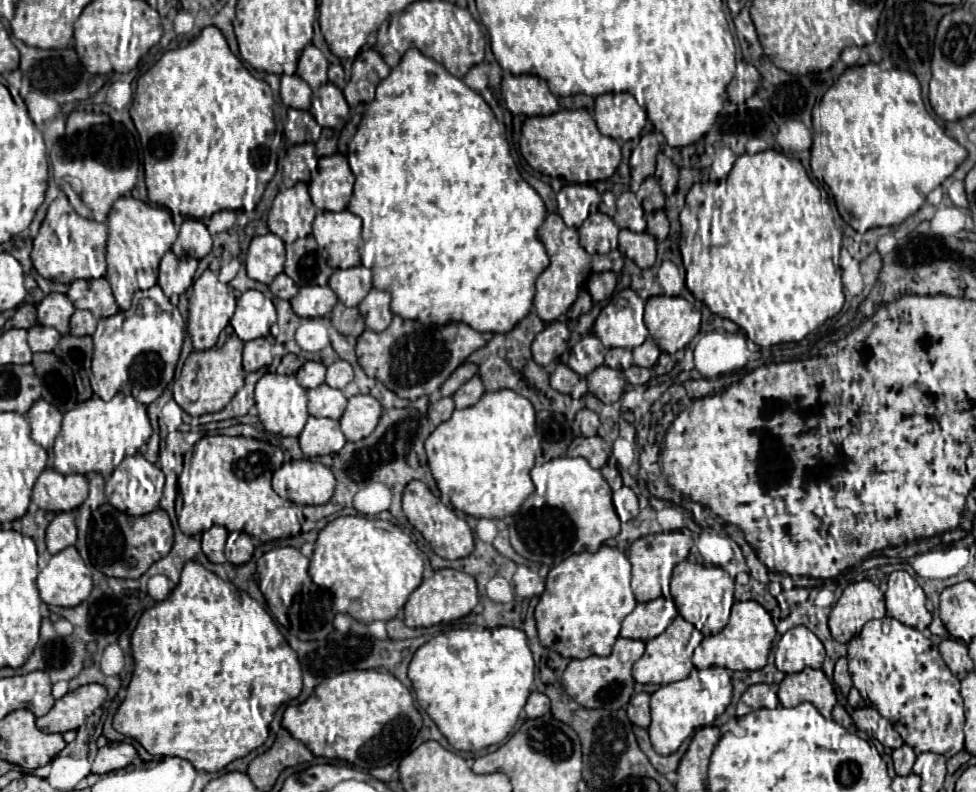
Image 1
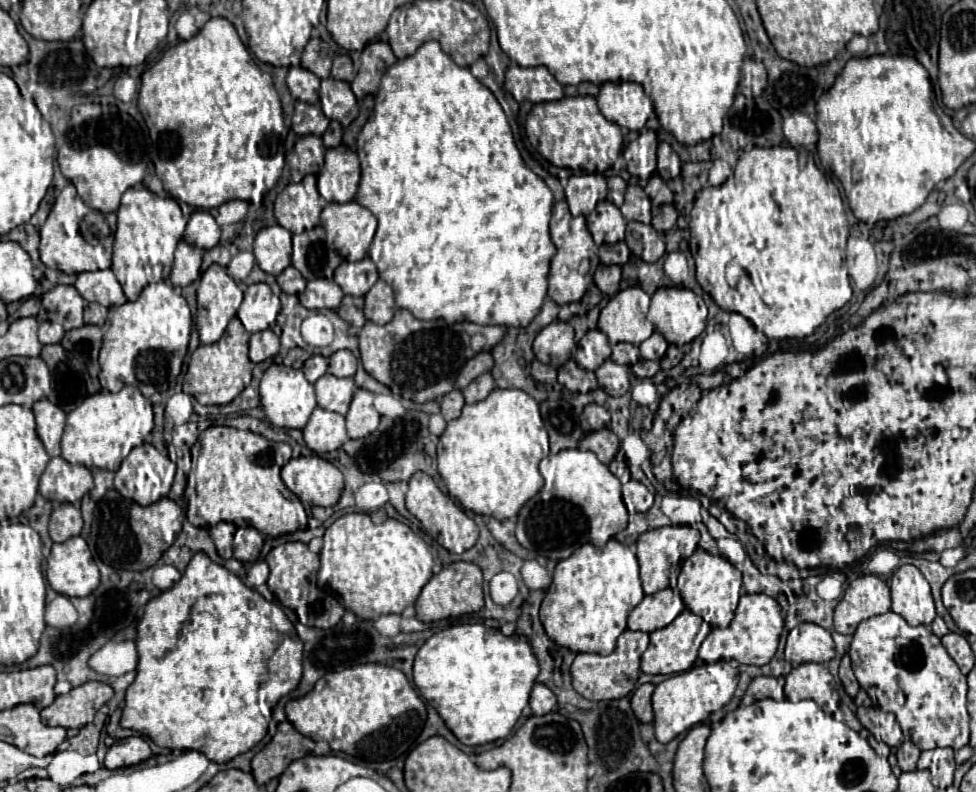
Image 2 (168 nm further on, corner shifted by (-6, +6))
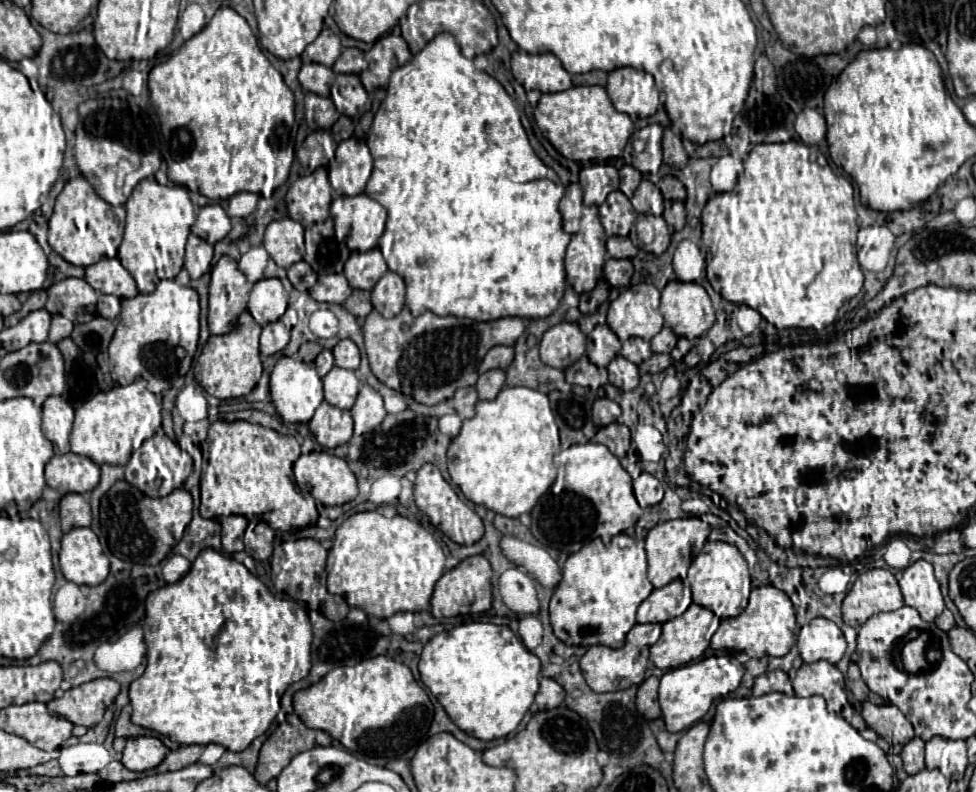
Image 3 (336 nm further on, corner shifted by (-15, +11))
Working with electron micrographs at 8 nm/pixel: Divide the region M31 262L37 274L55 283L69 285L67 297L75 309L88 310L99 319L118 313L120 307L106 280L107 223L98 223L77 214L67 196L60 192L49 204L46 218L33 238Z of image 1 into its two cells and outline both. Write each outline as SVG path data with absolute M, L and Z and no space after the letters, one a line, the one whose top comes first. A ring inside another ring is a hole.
M63 192L49 204L46 218L32 241L31 262L44 279L69 285L74 280L98 279L106 275L107 223L78 215Z
M105 277L74 280L69 284L67 297L75 309L90 311L97 320L114 316L120 310Z

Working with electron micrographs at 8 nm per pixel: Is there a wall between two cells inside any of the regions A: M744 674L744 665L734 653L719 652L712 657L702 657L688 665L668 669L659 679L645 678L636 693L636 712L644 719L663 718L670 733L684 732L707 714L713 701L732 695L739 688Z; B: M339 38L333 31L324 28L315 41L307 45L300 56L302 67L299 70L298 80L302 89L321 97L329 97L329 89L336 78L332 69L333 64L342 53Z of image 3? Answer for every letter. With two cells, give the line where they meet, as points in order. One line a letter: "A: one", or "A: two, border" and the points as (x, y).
A: two, border (660, 679), (657, 699), (662, 717)
B: two, border (302, 64), (318, 62), (331, 68)

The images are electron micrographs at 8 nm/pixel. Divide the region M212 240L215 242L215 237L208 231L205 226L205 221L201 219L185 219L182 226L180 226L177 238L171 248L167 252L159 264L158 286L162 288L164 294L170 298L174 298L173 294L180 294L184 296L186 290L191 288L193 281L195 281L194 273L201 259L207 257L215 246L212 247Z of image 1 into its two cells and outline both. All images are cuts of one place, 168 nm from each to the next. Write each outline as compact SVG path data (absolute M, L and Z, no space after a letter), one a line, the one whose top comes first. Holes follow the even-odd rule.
M185 219L171 252L179 257L196 258L200 262L215 249L215 246L212 247L212 240L215 242L215 237L208 231L204 220Z
M167 252L159 264L158 286L170 298L175 297L173 294L184 296L195 281L194 273L199 263L196 258L179 257L174 252Z

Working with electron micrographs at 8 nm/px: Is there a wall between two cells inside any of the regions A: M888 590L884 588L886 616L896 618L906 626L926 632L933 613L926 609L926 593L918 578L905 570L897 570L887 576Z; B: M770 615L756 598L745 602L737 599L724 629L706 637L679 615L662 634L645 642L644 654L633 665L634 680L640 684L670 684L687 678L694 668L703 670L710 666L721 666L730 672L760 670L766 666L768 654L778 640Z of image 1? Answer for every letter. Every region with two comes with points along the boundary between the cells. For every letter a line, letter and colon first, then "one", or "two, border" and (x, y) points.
A: one
B: two, border (704, 637), (692, 652), (691, 661), (695, 667)

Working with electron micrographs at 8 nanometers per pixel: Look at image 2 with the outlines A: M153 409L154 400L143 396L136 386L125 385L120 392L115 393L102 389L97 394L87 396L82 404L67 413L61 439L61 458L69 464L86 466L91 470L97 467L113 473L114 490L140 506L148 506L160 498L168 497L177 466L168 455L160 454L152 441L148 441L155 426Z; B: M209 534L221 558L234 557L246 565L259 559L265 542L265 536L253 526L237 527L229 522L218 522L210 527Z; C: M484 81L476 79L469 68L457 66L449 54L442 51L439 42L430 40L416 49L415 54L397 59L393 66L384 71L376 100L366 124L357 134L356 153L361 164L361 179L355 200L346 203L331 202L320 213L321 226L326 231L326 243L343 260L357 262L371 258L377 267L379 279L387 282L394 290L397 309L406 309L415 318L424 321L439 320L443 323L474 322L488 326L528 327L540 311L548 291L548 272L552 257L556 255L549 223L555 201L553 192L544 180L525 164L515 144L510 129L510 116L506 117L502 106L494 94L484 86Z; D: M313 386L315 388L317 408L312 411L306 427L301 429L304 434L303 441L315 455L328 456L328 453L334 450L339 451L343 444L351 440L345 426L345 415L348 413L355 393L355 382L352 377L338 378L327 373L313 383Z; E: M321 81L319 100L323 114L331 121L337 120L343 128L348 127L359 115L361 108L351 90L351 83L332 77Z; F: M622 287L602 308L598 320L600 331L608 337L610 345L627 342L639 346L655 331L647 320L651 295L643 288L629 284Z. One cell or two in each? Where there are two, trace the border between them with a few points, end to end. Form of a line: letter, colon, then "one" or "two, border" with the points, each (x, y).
A: two, border (148, 441), (136, 445), (123, 459), (114, 474)
B: two, border (237, 527), (232, 538), (233, 556)
C: two, border (354, 201), (363, 205), (376, 220), (376, 228), (367, 250), (367, 256)
D: two, border (317, 407), (323, 407), (344, 415)
E: one
F: one

